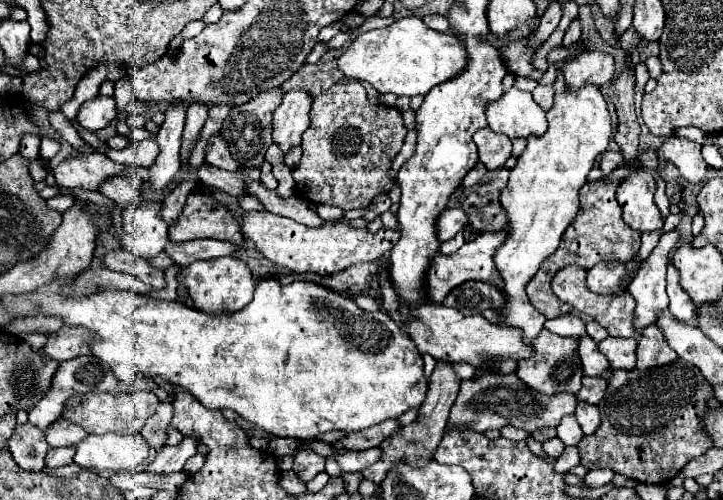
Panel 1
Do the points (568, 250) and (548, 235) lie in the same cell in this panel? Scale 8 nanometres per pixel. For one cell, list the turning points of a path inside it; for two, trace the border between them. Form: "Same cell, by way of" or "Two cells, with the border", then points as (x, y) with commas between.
Two cells, with the border (527, 288), (529, 281), (539, 272), (543, 261), (559, 248), (564, 232), (575, 220), (580, 209), (580, 191)

